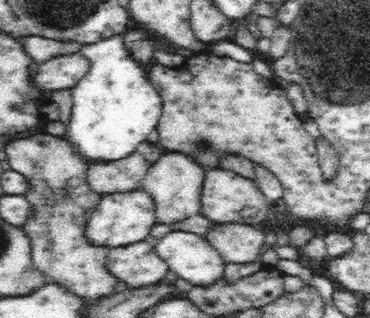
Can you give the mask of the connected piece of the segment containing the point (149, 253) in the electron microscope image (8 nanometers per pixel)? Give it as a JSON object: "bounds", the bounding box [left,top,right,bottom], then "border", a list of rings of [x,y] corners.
{"bounds":[106,241,170,289],"border":[[[145,241],[109,250],[106,267],[113,277],[125,282],[129,289],[157,286],[165,280],[170,269],[157,256],[154,247]]]}

